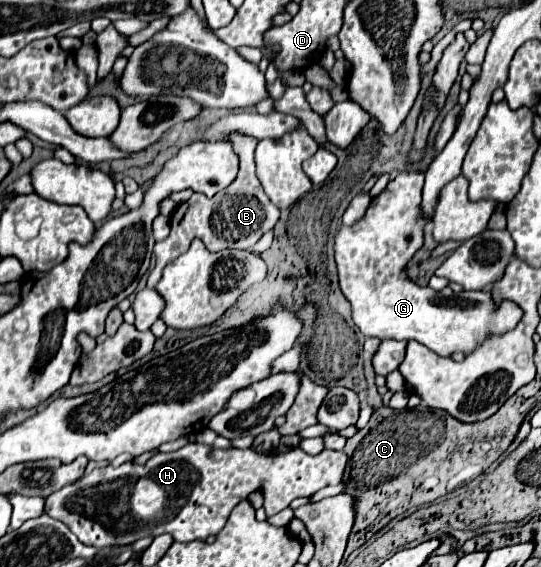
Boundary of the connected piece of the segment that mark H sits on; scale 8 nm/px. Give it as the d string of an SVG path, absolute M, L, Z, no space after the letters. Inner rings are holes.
M193 442L177 452L153 454L145 464L125 462L117 468L115 466L95 468L91 474L61 488L59 492L53 492L45 500L43 514L61 520L63 524L69 526L69 530L79 538L81 544L95 546L95 548L131 546L133 542L145 538L145 534L159 536L165 532L171 534L173 540L177 542L207 540L209 536L215 536L225 526L231 510L241 500L245 500L251 492L263 494L263 508L267 516L273 516L283 508L287 508L295 498L309 498L325 486L339 484L347 460L349 458L343 452L335 452L335 450L323 450L317 456L309 456L301 448L291 448L287 452L279 452L277 448L265 452L255 452L253 448L217 450L207 444Z

